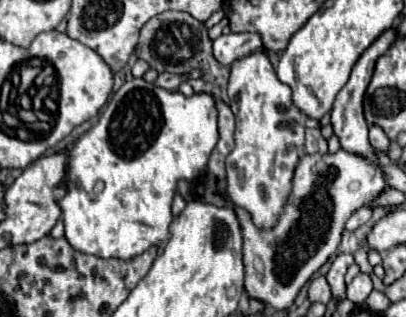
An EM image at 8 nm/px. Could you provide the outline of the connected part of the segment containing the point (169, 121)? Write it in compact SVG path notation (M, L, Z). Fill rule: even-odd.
M144 79L126 81L106 103L98 123L92 125L68 153L68 193L60 199L68 243L76 251L104 259L134 259L148 247L166 243L170 239L170 207L178 181L196 183L206 173L210 153L218 139L218 109L214 95L194 93L186 97L180 91L168 91ZM98 183L102 183L102 189L94 189Z

